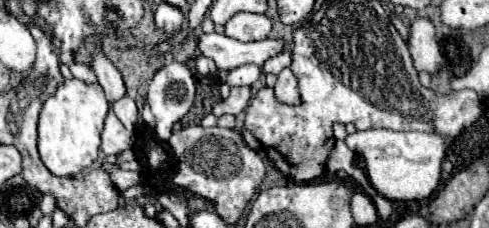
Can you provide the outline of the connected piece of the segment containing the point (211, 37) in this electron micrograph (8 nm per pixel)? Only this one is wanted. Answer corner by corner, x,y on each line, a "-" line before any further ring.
201,33
197,47
205,57
211,57
217,63
217,69
235,69
247,63
263,65
267,59
277,57
285,41
279,37
267,37
261,41
237,41
227,35

